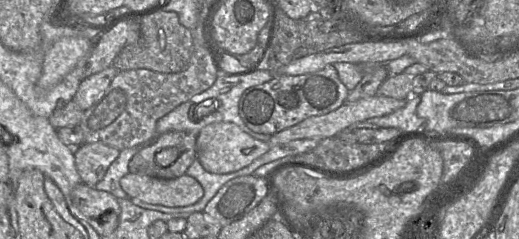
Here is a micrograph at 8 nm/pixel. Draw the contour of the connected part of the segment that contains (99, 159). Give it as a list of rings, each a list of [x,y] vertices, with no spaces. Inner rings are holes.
[[[101,142],[84,143],[74,148],[75,165],[82,183],[95,187],[120,151]]]

